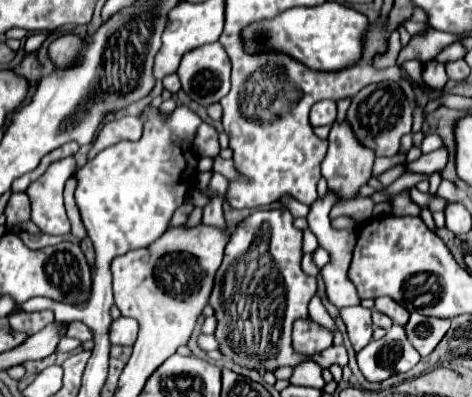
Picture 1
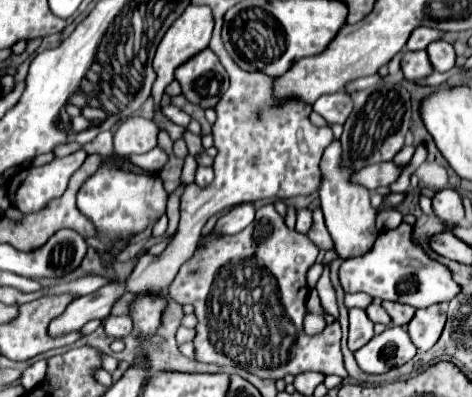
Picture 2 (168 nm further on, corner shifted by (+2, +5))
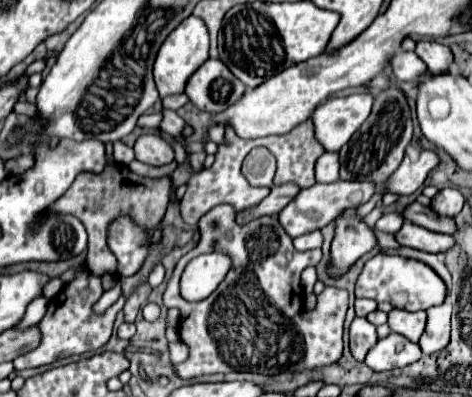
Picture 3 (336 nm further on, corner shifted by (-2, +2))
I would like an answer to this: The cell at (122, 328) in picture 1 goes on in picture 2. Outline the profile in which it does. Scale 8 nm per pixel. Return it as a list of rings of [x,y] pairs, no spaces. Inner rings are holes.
[[[106,316],[102,320],[102,328],[110,338],[124,338],[132,332],[132,320],[128,316]]]

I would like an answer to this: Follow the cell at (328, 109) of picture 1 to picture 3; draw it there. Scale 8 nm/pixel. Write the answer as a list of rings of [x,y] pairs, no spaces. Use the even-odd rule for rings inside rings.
[[[360,93],[334,97],[320,105],[314,115],[314,137],[326,153],[338,153],[350,137],[360,129],[372,111],[374,95]]]

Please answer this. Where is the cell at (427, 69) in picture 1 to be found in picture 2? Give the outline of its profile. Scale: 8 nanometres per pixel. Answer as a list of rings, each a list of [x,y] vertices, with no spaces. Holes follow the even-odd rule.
[[[418,50],[418,52],[406,52],[402,58],[402,72],[406,80],[420,80],[426,78],[434,72],[434,68],[430,66],[430,58],[426,50]]]

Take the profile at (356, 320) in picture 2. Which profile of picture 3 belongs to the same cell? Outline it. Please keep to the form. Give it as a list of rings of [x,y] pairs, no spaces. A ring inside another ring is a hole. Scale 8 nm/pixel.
[[[356,317],[350,327],[350,351],[356,361],[364,361],[366,353],[376,345],[376,327],[362,317]]]

